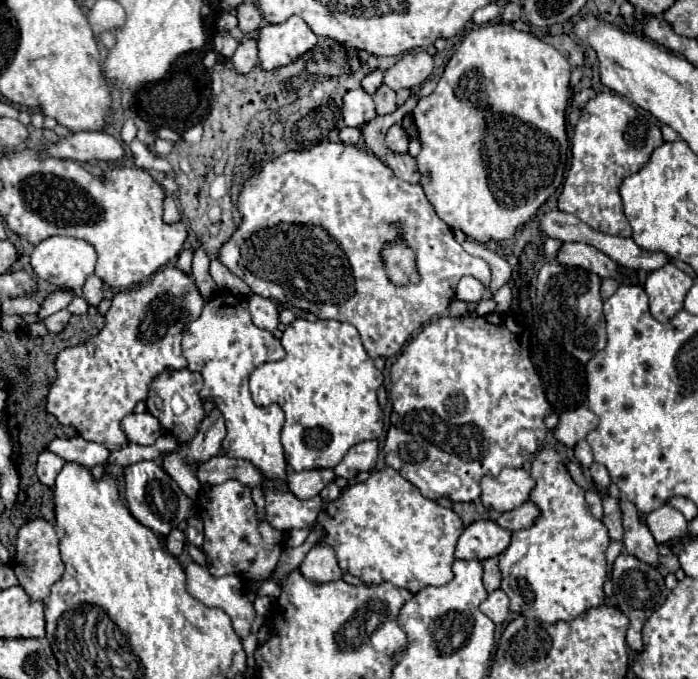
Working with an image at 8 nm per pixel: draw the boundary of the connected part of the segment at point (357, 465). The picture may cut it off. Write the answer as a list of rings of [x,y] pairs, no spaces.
[[[376,440],[360,442],[348,450],[344,460],[334,468],[334,472],[336,476],[350,480],[358,472],[370,472],[376,466],[376,458],[378,458],[378,442]]]

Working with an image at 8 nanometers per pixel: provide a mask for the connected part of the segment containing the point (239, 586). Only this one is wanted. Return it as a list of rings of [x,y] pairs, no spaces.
[[[190,562],[186,566],[188,592],[210,608],[224,610],[240,638],[250,634],[256,612],[246,596],[246,586],[238,576],[212,576],[208,568]]]

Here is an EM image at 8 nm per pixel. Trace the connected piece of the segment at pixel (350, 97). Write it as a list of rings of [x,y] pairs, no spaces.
[[[362,86],[354,88],[354,90],[348,90],[344,94],[342,102],[344,102],[342,116],[344,116],[346,126],[360,128],[364,122],[368,122],[368,120],[372,120],[376,116],[372,96]]]

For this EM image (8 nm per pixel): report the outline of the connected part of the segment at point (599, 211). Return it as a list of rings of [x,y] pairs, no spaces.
[[[600,92],[592,98],[574,128],[572,136],[572,166],[558,198],[558,210],[574,214],[590,228],[630,238],[632,228],[622,212],[622,198],[618,194],[626,176],[636,174],[648,164],[652,152],[664,144],[660,128],[640,114],[626,98],[614,92]]]

